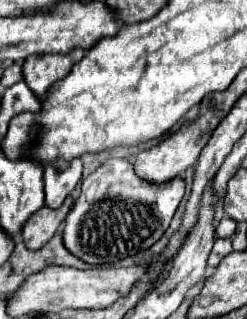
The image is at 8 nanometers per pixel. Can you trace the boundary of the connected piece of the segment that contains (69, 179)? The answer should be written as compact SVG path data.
M75 158L69 162L65 170L57 170L53 164L45 166L45 204L49 208L57 208L69 196L69 192L81 180L81 160Z

